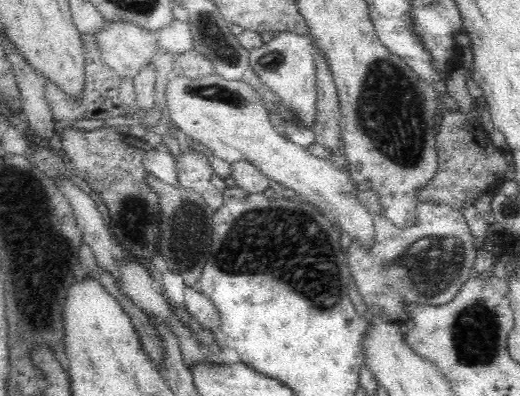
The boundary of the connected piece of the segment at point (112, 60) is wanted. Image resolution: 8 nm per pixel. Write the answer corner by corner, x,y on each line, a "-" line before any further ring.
106,20
105,26
95,30
91,33
95,43
97,43
97,49
101,53
101,61
113,69
116,76
128,82
135,82
137,74
141,72
141,69
145,67
153,67
153,71
157,73
155,66
155,55
161,50
158,44
157,34
153,31
145,30
144,28
138,27
135,24
126,23
123,20

